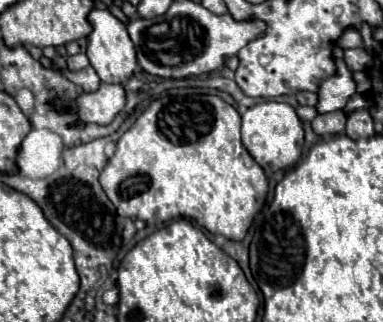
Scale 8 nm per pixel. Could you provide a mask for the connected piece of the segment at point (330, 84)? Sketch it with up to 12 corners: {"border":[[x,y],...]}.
{"border":[[342,59],[318,87],[318,113],[342,109],[356,83]]}

